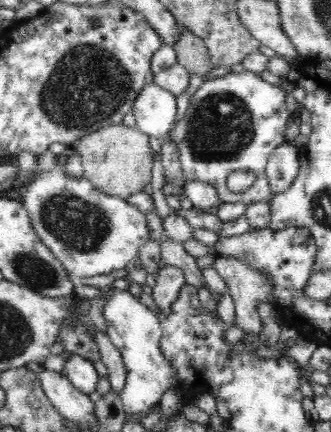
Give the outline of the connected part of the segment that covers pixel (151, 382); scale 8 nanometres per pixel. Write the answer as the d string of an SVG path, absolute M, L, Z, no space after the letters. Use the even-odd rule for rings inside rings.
M114 288L104 297L106 303L103 306L103 315L107 320L107 335L112 344L120 349L122 362L127 368L126 382L121 392L124 411L126 414L136 415L145 412L148 415L148 410L159 403L166 390L170 388L172 376L176 374L174 365L164 359L164 353L160 349L160 313L147 308L147 300L136 298L129 290Z

